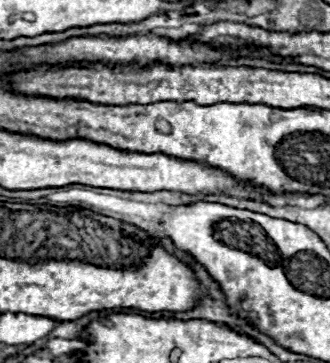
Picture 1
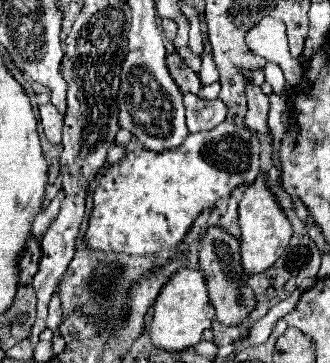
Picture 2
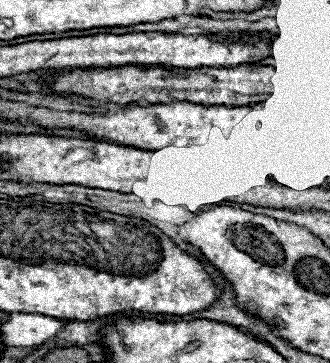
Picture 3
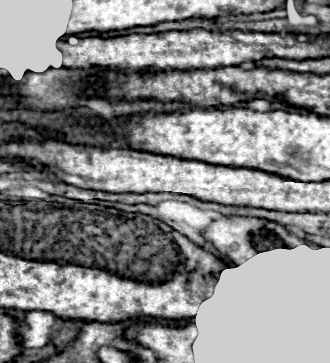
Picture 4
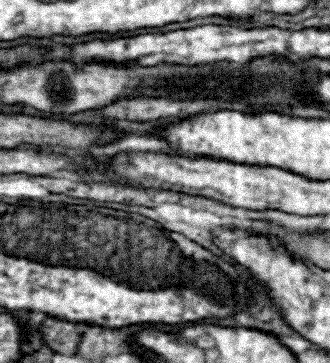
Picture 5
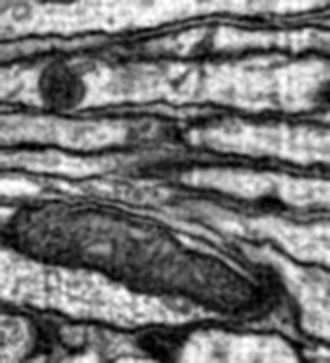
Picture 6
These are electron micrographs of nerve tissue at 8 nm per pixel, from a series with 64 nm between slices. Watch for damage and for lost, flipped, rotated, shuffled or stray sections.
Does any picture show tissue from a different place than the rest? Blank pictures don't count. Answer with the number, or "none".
2

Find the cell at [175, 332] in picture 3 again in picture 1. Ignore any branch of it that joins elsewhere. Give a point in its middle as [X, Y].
[130, 358]

